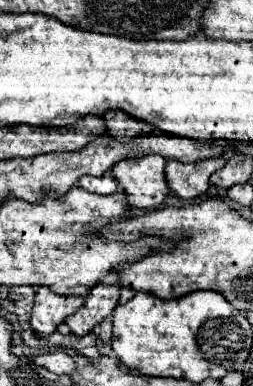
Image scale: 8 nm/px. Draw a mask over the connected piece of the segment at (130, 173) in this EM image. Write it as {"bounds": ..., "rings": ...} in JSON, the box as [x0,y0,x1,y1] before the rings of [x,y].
{"bounds":[112,153,170,209],"rings":[[[150,153],[142,159],[122,159],[112,167],[112,177],[120,181],[128,195],[128,205],[136,209],[156,209],[170,193],[164,175],[166,159]]]}

